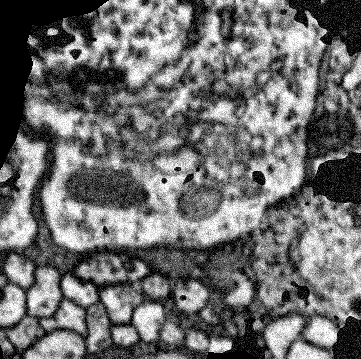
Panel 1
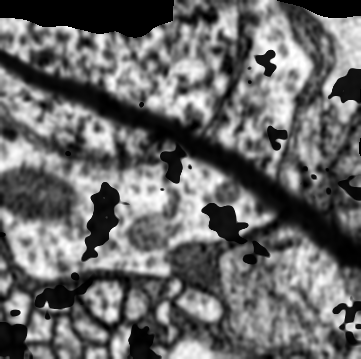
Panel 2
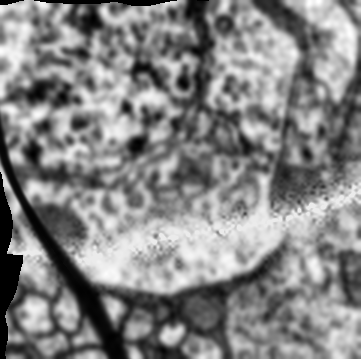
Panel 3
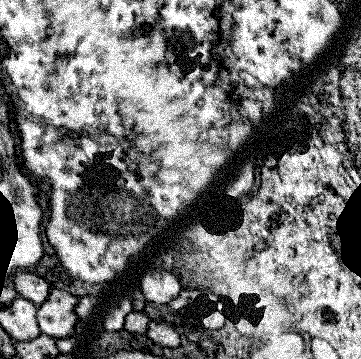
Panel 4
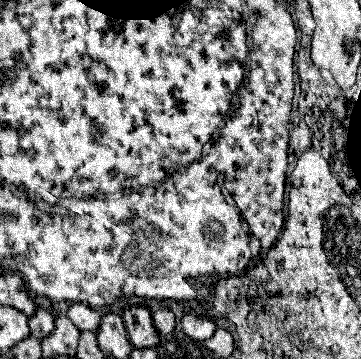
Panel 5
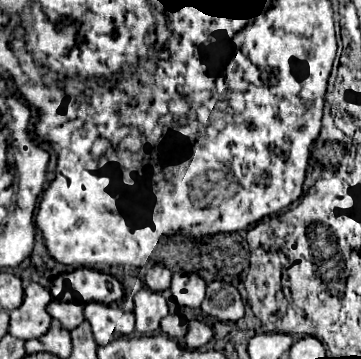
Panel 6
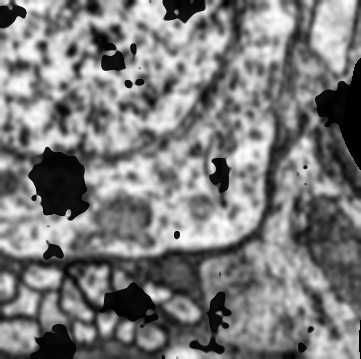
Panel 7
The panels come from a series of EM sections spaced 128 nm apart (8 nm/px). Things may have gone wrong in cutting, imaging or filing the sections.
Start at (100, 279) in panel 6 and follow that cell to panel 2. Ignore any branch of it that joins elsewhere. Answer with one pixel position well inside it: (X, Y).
(104, 297)

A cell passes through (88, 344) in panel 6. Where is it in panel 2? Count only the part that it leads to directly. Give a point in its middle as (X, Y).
(70, 348)

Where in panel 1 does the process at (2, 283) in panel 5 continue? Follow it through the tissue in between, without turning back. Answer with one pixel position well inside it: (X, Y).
(20, 270)

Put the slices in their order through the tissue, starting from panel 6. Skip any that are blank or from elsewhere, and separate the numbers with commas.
6, 1, 4, 3, 2, 7, 5

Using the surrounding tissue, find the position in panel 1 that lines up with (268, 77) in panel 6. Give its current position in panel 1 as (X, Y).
(257, 80)

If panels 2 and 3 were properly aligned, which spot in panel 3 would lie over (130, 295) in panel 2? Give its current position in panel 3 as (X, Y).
(129, 317)

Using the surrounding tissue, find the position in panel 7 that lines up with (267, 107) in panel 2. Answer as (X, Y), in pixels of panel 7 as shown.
(256, 59)

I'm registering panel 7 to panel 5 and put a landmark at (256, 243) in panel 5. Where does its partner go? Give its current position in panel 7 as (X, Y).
(240, 226)

